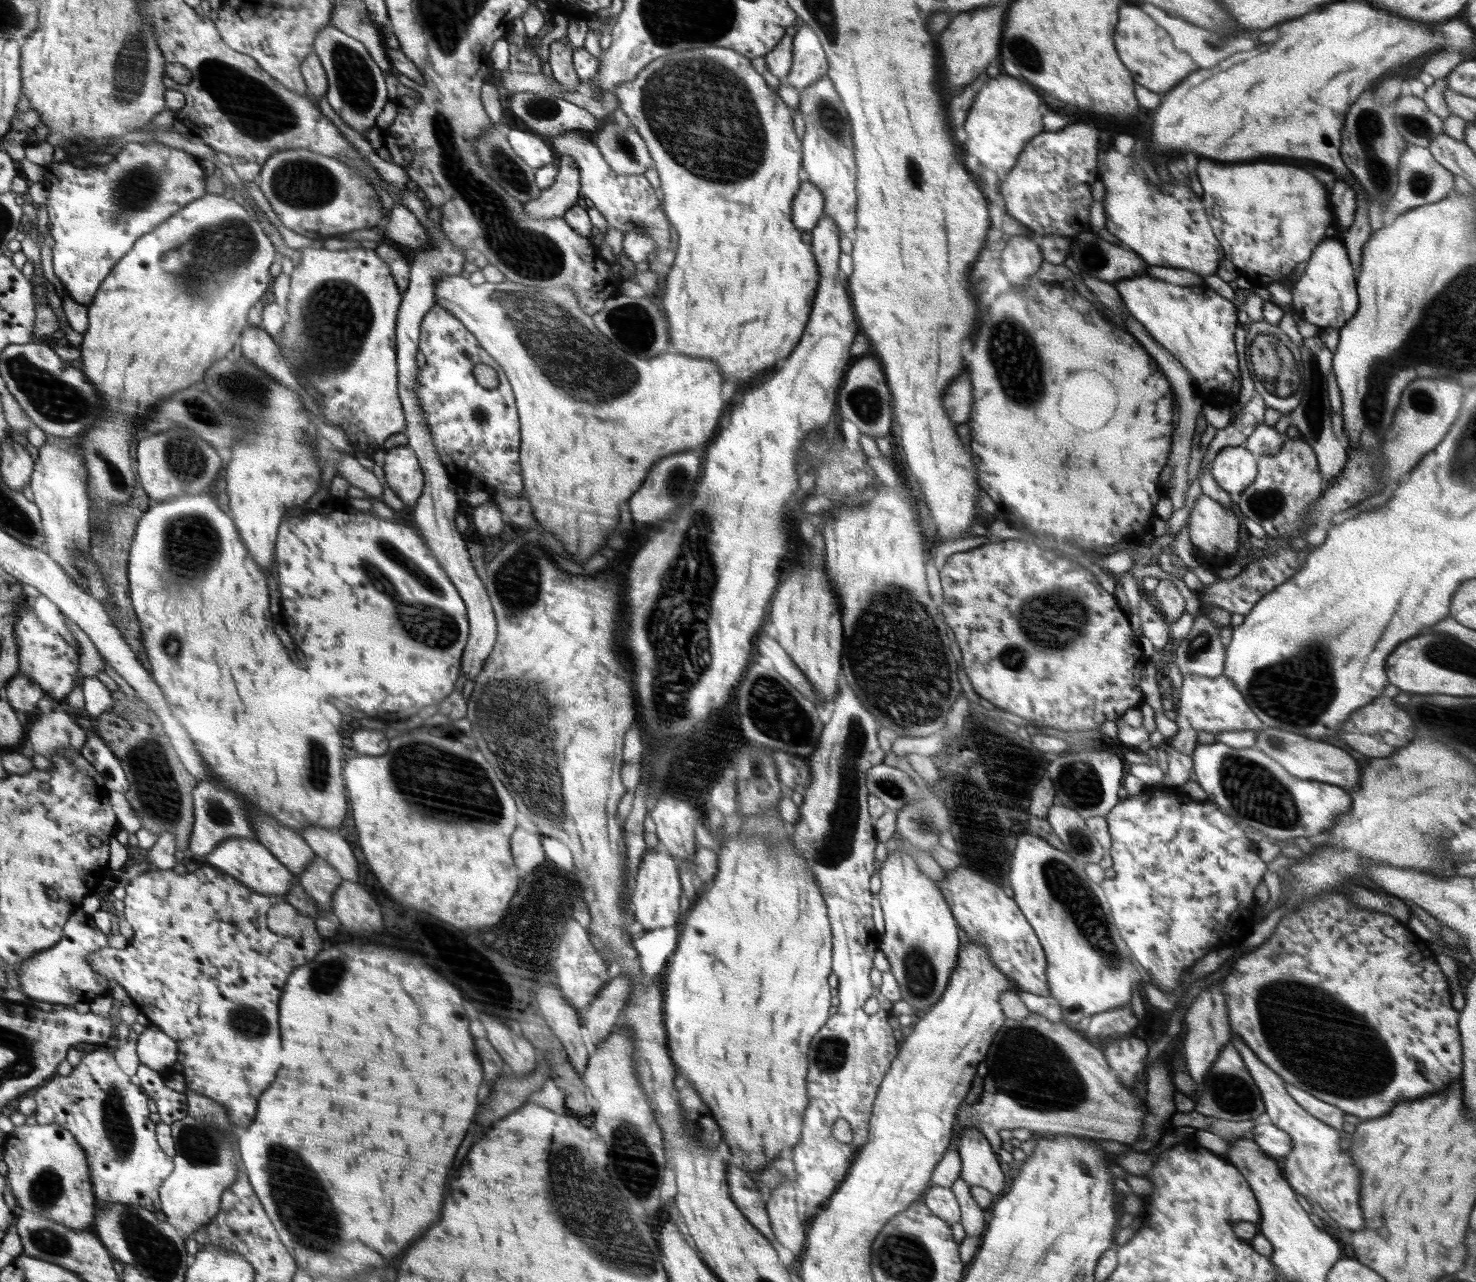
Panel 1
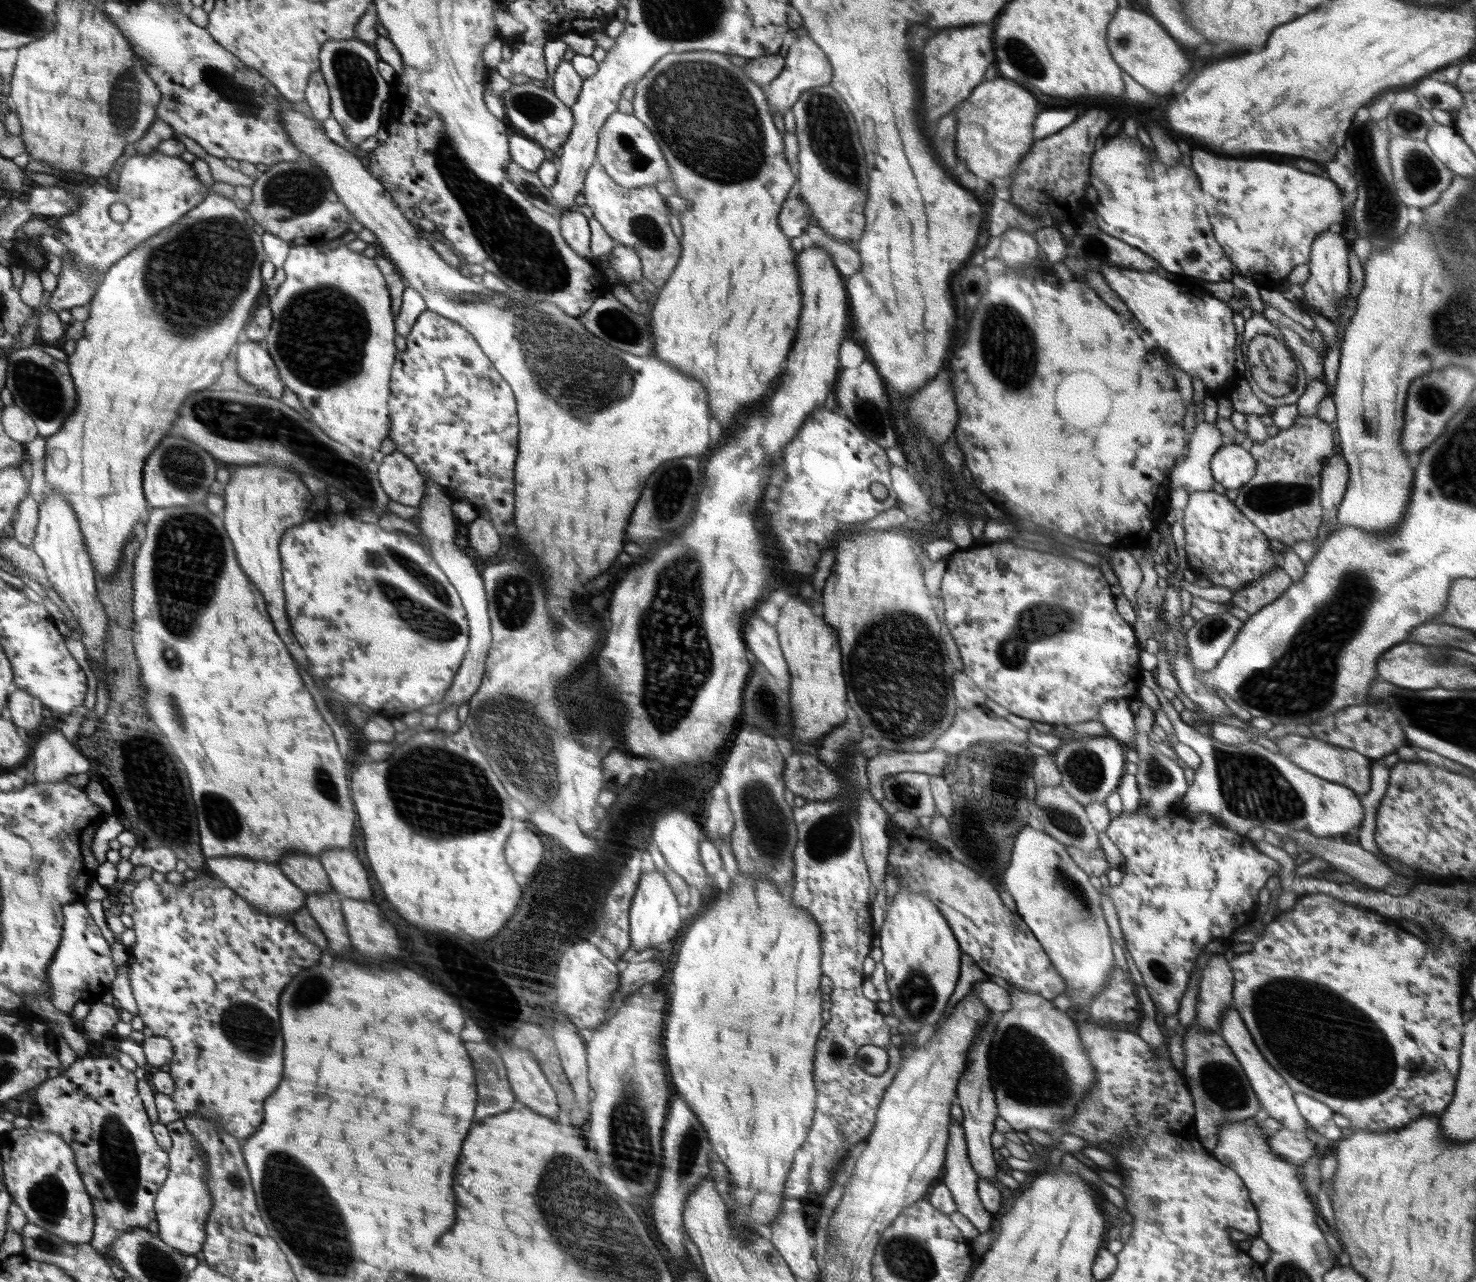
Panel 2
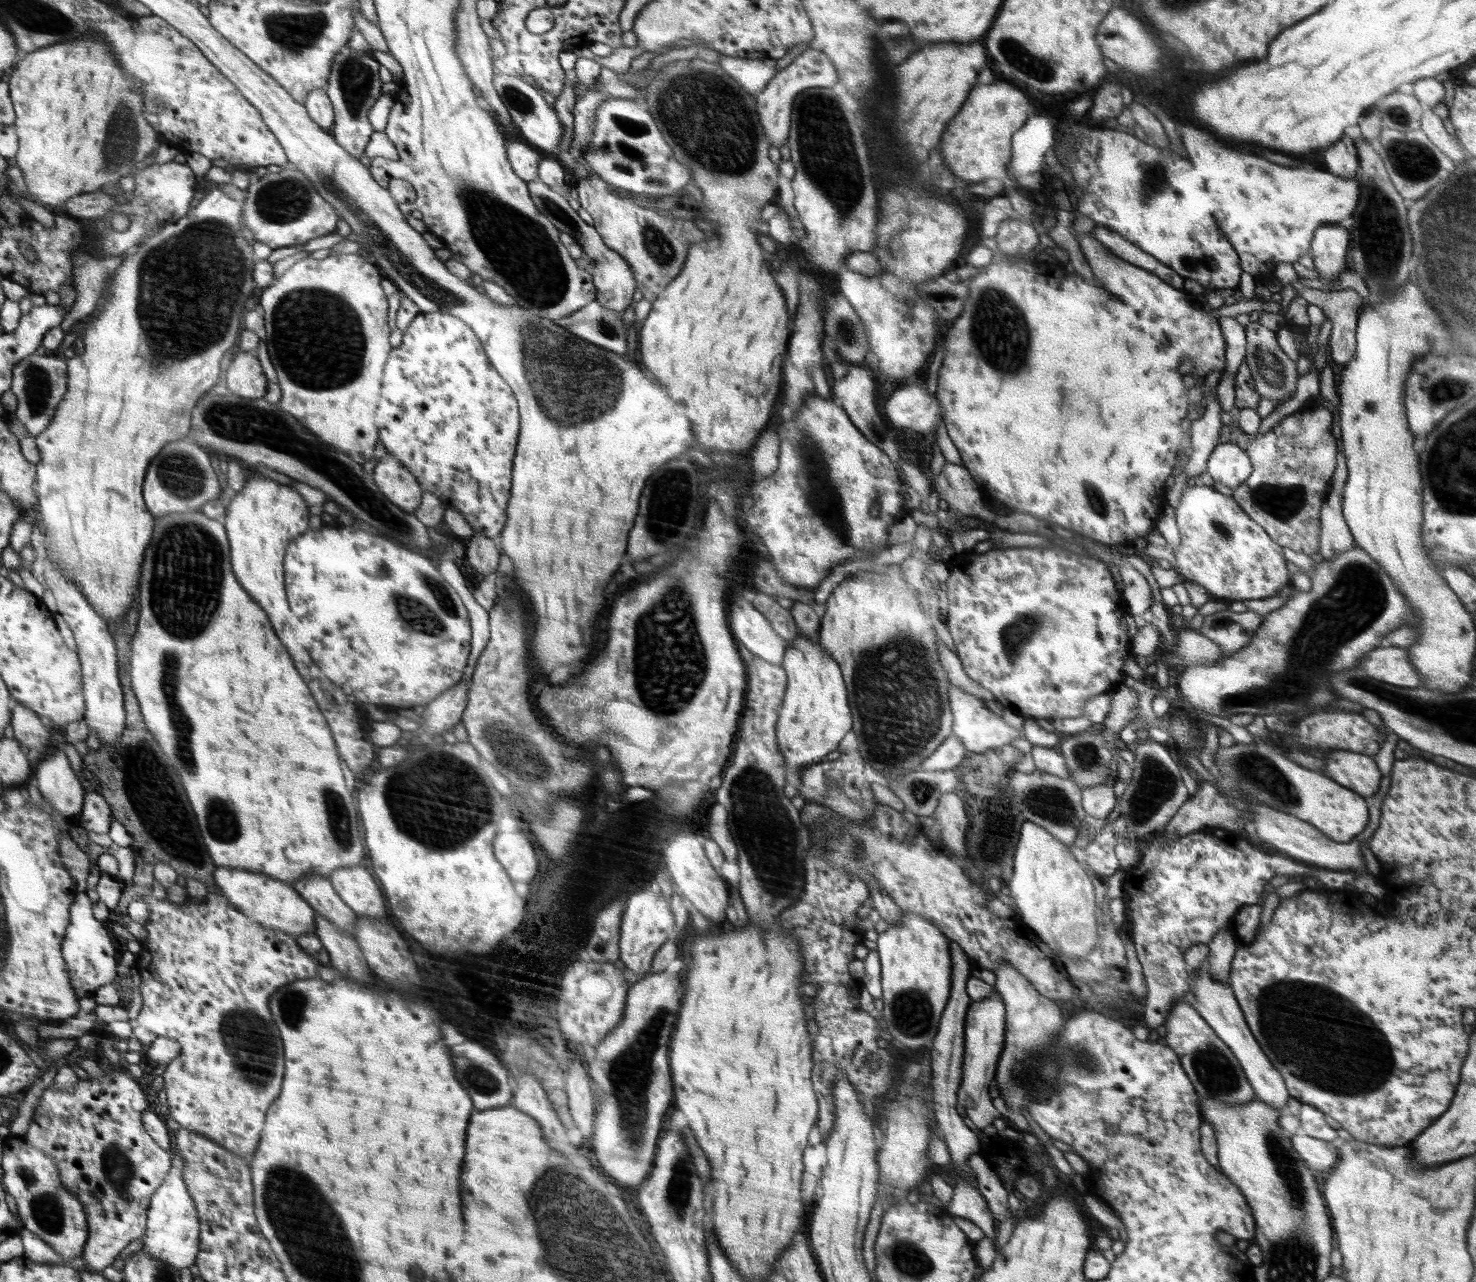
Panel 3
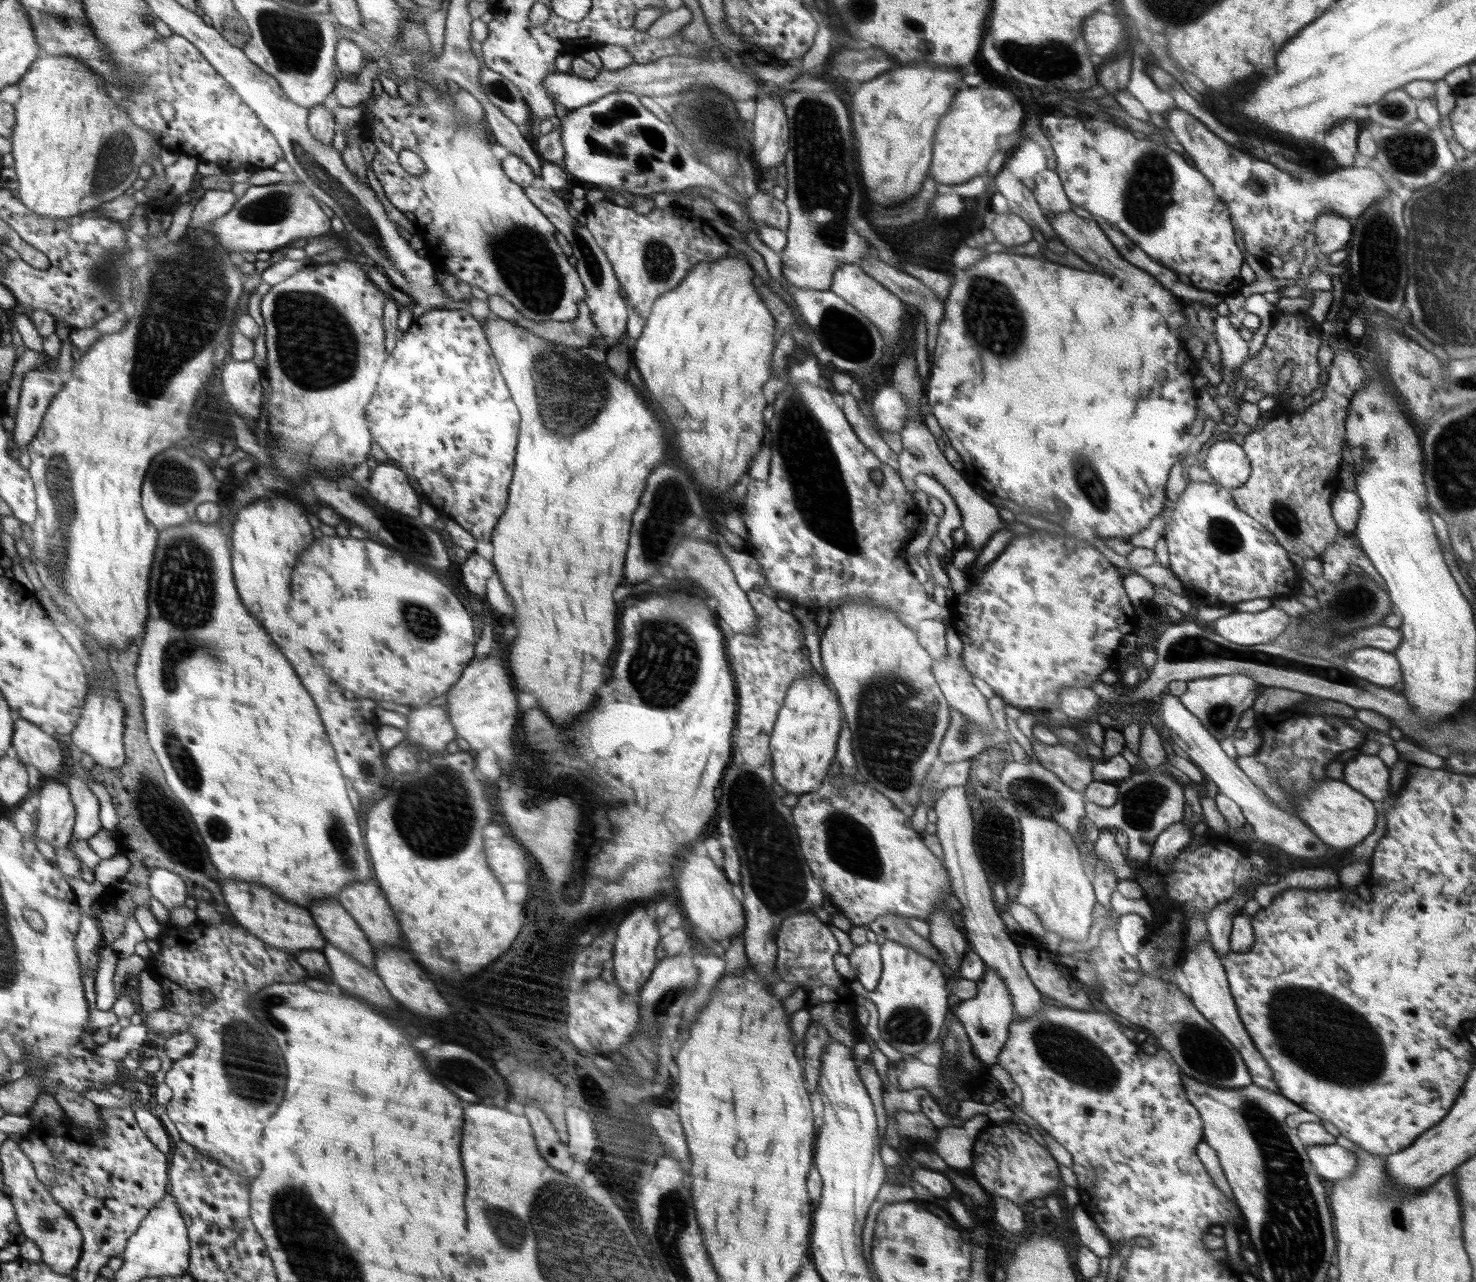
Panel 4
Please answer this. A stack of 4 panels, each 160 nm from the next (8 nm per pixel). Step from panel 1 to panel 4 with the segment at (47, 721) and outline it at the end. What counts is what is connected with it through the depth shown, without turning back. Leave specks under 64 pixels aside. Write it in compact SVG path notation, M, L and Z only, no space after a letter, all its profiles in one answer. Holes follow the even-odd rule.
M44 778L44 783L39 790L39 807L35 819L38 821L36 826L36 838L50 844L55 851L68 848L73 834L75 824L76 809L70 800L69 788L66 780L58 778Z

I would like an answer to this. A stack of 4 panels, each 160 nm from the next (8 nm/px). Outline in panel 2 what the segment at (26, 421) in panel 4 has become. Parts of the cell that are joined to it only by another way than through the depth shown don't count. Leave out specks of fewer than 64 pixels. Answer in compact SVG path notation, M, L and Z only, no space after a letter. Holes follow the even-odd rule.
M38 346L20 348L6 356L6 389L10 391L13 404L21 408L37 426L38 435L52 436L76 410L77 396L74 380L68 364L56 360Z

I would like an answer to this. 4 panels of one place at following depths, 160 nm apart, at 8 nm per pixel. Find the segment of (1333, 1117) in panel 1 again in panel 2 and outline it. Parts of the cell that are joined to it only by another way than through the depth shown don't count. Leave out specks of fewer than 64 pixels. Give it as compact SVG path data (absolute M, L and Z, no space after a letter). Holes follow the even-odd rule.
M1298 1092L1295 1093L1294 1100L1301 1115L1307 1120L1311 1128L1332 1141L1342 1139L1340 1136L1342 1134L1341 1128L1332 1120L1332 1115L1335 1112L1330 1107Z

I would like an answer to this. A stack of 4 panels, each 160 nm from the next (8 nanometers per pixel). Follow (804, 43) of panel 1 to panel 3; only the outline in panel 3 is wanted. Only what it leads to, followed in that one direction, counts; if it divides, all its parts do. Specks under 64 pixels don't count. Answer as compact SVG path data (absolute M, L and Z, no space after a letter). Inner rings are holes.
M807 45L798 48L798 56L794 61L788 67L778 71L766 88L755 96L757 112L770 147L780 149L786 143L786 139L789 139L792 103L798 94L806 89L831 88L837 82L839 82L838 71L826 54Z

